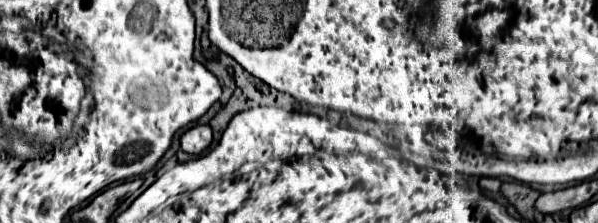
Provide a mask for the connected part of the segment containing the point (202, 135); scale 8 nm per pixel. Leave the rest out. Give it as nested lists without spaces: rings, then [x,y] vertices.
[[[199,125],[199,127],[191,127],[183,137],[181,137],[181,149],[189,155],[199,155],[203,153],[213,141],[211,135],[211,127],[209,125]]]

